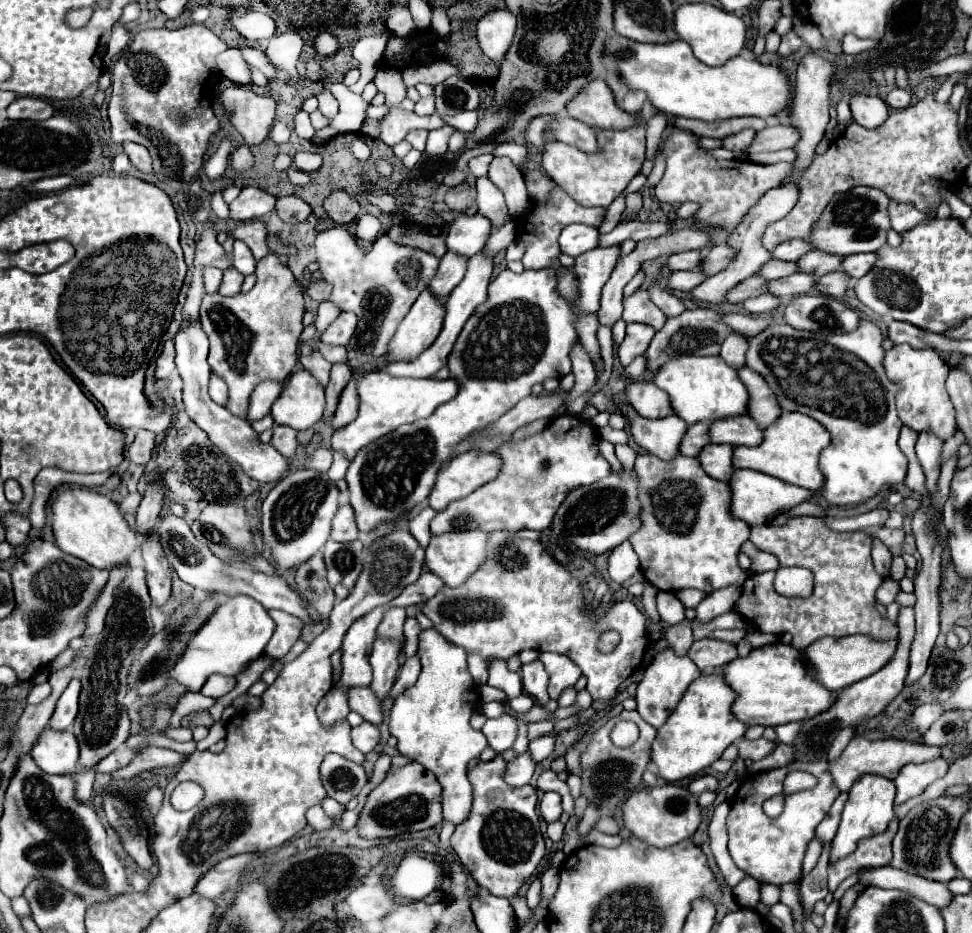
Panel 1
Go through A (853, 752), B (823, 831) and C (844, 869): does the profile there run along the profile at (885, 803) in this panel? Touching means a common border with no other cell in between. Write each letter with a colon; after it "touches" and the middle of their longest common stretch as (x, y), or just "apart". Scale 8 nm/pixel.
A: touches (867, 775)
B: touches (840, 817)
C: touches (862, 840)

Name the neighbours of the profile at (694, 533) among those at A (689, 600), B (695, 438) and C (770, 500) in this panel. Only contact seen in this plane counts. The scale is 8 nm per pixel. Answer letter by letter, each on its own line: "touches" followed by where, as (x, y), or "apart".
A: touches (693, 588)
B: touches (686, 456)
C: touches (731, 513)

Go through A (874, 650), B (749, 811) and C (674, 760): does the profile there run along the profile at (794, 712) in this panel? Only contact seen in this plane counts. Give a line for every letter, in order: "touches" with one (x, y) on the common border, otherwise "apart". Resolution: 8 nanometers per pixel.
A: touches (814, 675)
B: apart
C: touches (733, 700)

